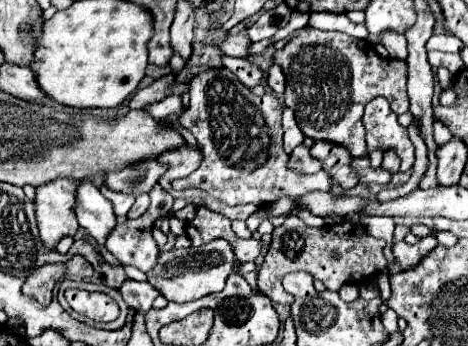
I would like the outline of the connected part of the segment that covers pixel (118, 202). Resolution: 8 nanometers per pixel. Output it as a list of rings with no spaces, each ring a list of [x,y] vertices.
[[[100,185],[100,191],[102,191],[102,195],[104,195],[106,199],[112,201],[114,213],[116,213],[118,217],[124,217],[124,215],[128,213],[128,209],[132,207],[132,203],[134,203],[134,195],[122,195],[122,193],[110,191],[106,185]]]

